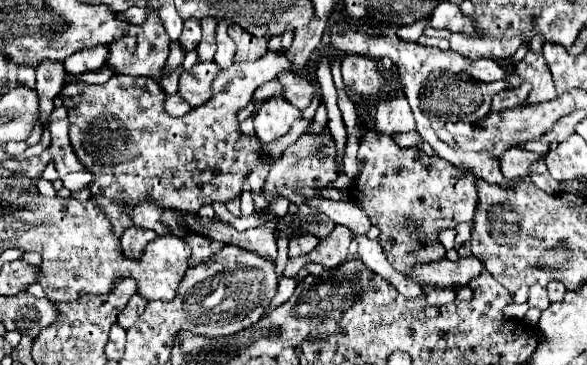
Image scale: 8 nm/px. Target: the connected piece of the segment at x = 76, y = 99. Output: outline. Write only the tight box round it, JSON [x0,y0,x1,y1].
[62,50,292,236]

